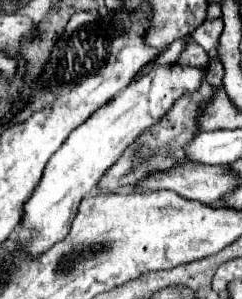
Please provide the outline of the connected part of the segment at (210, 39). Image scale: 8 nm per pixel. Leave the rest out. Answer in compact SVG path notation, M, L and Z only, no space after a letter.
M215 18L215 20L203 22L197 30L193 30L188 36L195 42L199 42L207 52L211 52L219 42L221 32L223 32L223 18Z

